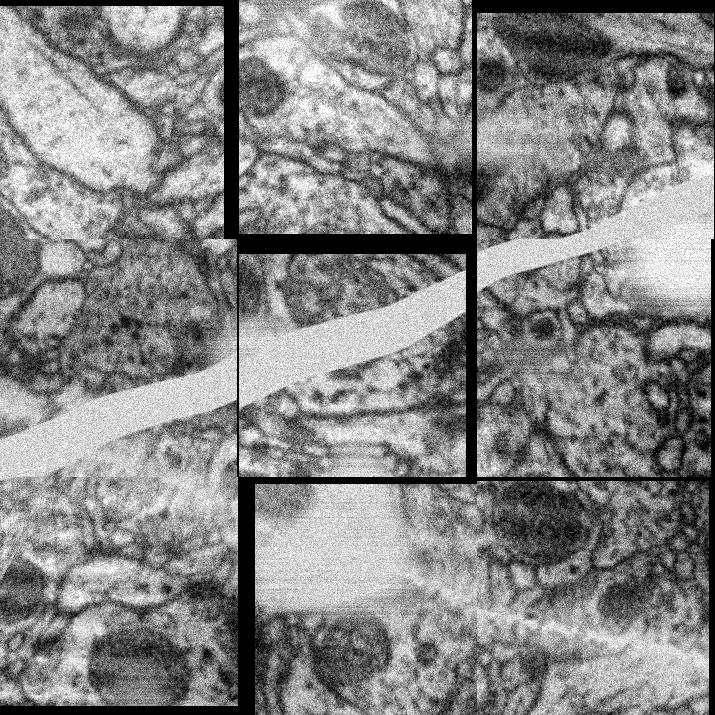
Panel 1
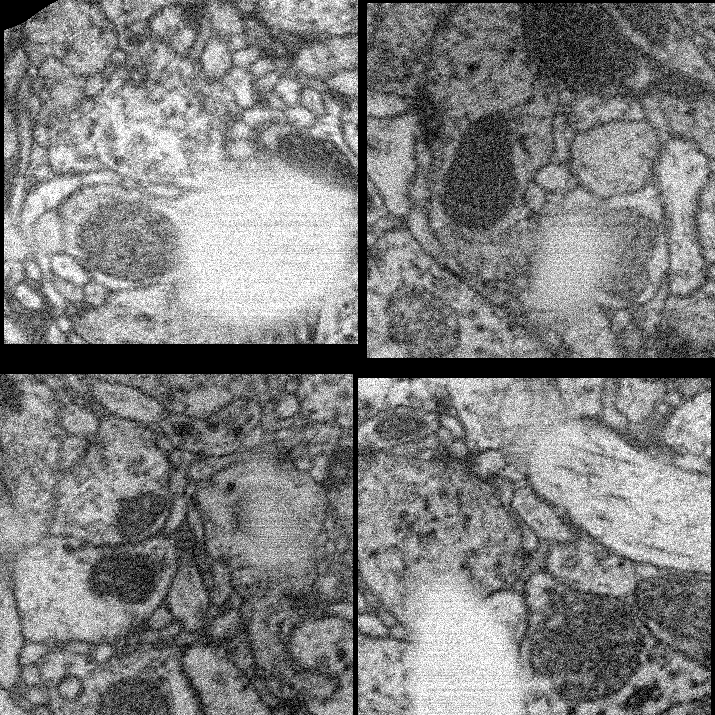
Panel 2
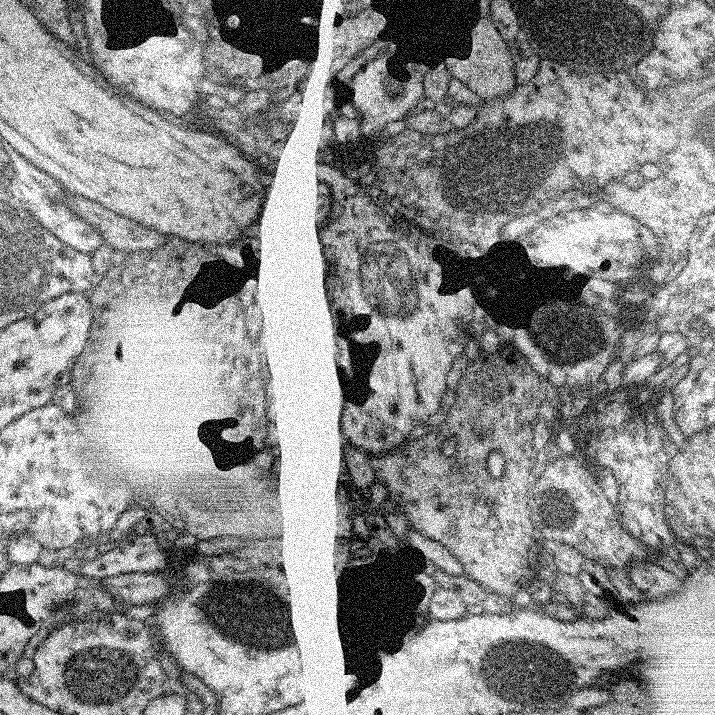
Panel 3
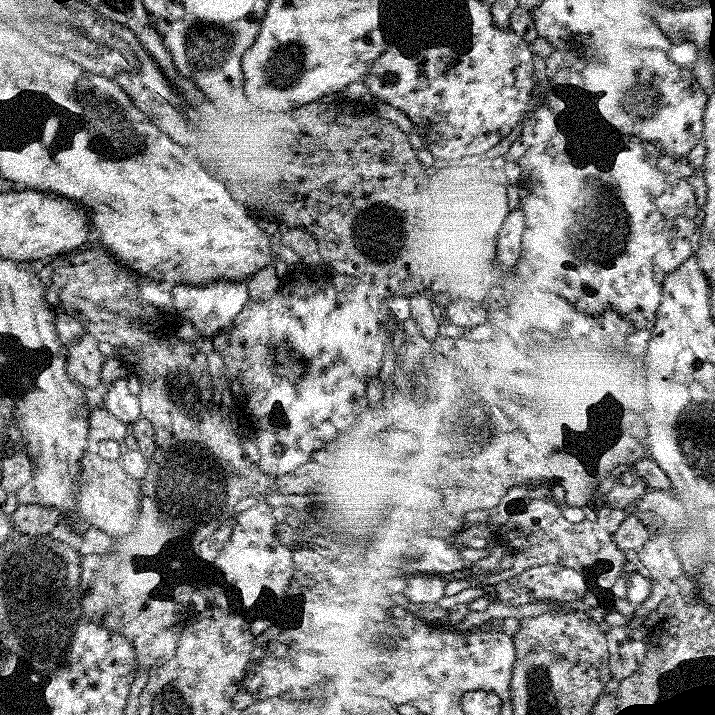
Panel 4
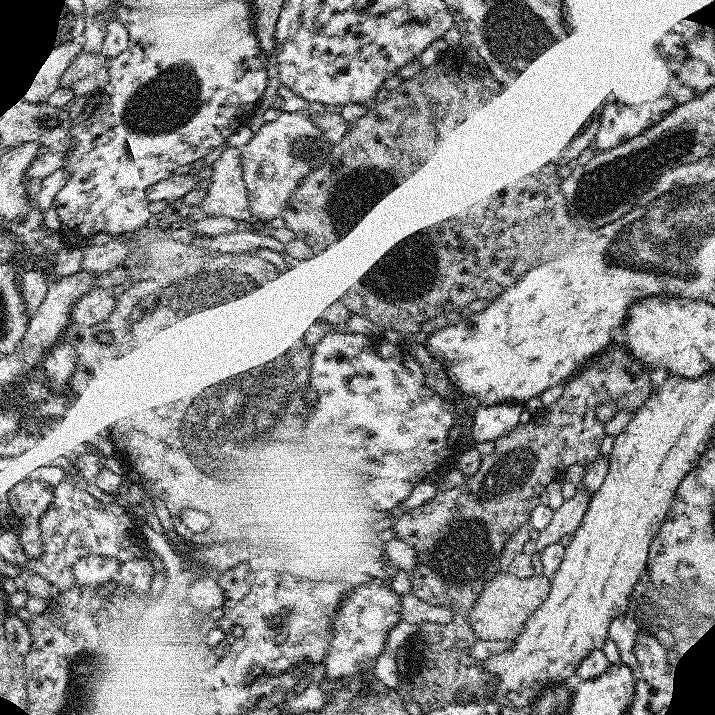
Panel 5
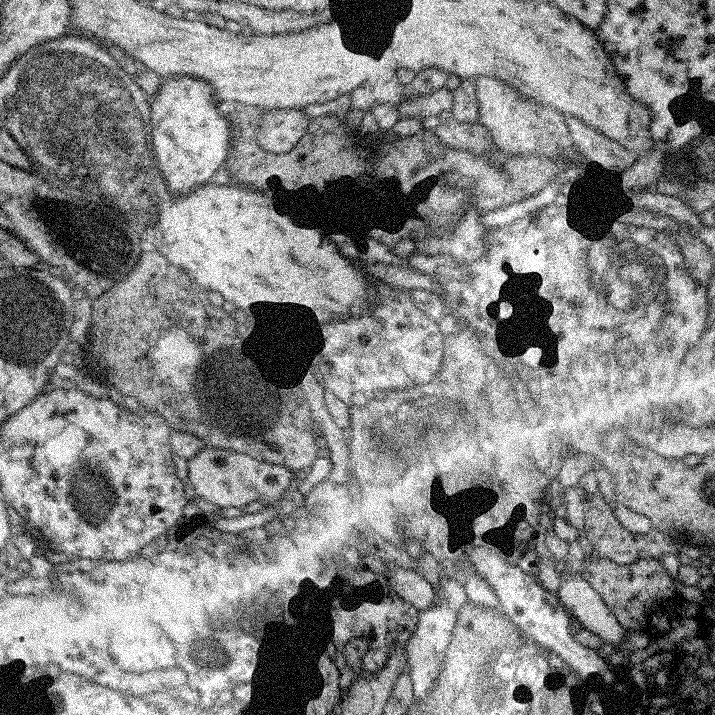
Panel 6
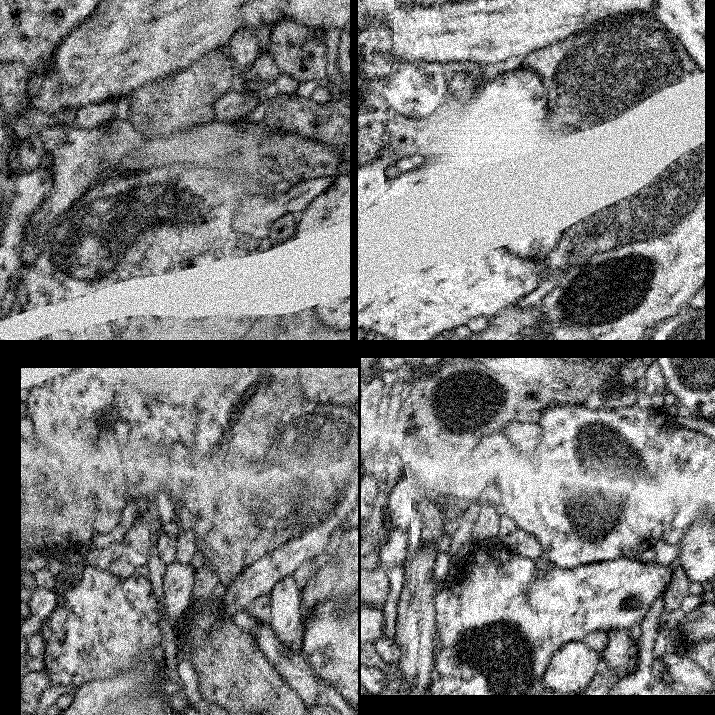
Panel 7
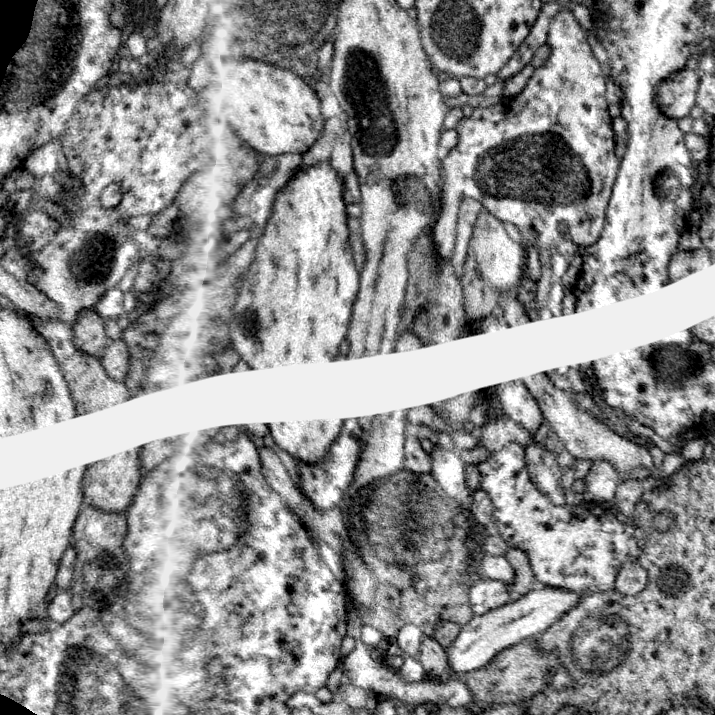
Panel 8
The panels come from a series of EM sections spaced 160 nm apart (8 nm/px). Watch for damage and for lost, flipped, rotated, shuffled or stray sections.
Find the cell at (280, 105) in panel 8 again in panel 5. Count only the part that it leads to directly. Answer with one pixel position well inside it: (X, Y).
(694, 339)

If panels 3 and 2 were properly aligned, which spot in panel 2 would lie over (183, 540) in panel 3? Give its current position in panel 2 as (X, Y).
(233, 579)

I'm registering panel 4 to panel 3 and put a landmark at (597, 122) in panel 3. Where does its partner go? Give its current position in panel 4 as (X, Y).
(140, 594)

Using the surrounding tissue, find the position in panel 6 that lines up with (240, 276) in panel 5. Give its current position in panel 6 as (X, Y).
(376, 455)

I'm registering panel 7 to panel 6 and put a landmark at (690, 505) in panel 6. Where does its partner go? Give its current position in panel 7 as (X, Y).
(48, 516)

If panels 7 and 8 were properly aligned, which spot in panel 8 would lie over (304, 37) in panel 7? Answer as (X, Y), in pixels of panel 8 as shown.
(80, 249)

